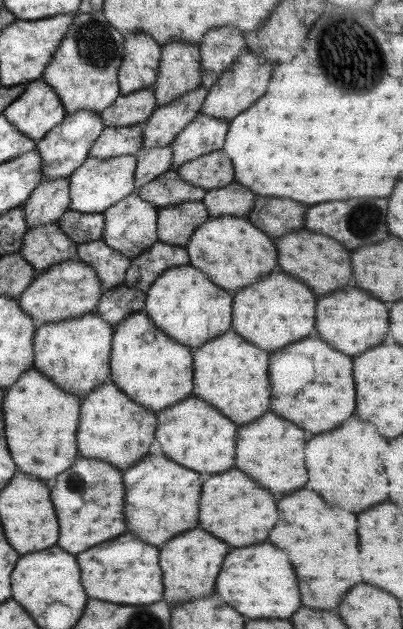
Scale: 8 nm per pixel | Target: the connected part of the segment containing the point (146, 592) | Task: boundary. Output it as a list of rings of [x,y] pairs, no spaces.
[[[143,545],[141,557],[121,571],[111,571],[107,567],[101,567],[93,559],[93,553],[97,549],[99,547],[91,547],[91,549],[75,555],[75,561],[81,569],[81,585],[87,593],[87,597],[117,603],[117,605],[151,605],[151,603],[161,601],[163,589],[161,589],[161,571],[159,571],[159,565],[157,565],[157,549],[155,547]]]

